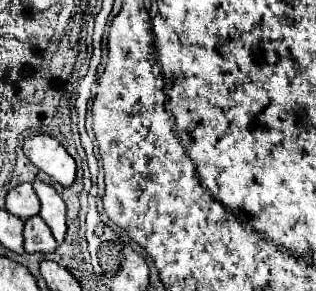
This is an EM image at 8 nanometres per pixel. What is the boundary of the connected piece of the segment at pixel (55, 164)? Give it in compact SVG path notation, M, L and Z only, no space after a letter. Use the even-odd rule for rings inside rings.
M32 135L24 141L26 157L56 183L70 187L76 177L76 163L68 151L50 135Z

